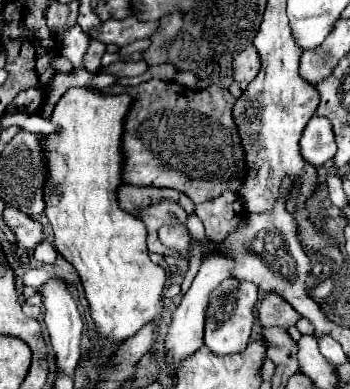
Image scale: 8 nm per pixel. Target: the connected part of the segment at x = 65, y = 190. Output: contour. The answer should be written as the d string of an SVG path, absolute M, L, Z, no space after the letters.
M69 89L51 115L51 121L61 125L61 131L45 139L45 157L49 155L45 213L55 233L53 245L81 277L95 331L115 343L127 341L141 327L161 317L167 281L165 269L149 259L143 221L123 211L115 197L123 165L121 129L129 107L129 95L109 97L95 89Z

